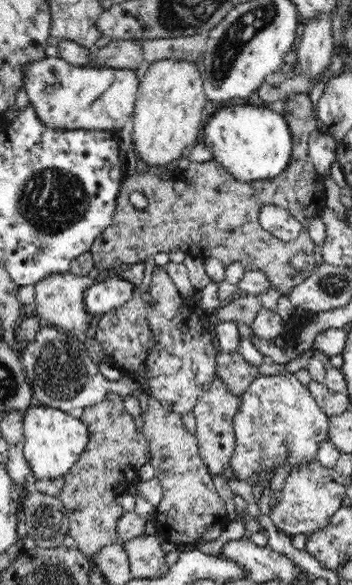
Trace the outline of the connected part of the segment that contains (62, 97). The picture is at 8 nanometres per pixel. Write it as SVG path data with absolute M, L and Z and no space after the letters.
M47 57L32 62L24 70L24 88L31 107L39 121L53 131L66 130L102 130L119 132L131 114L134 113L135 96L140 83L140 73L127 69L114 69L111 67L78 67L69 64L66 60Z

